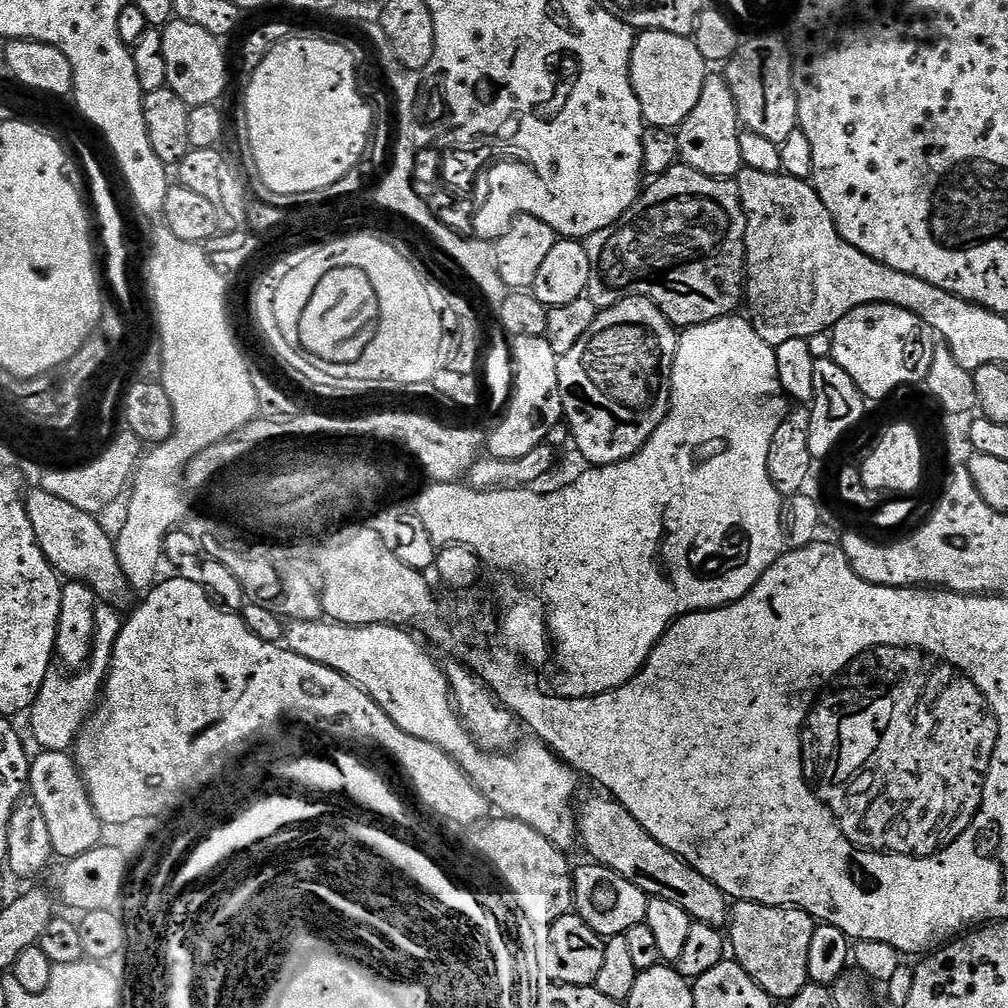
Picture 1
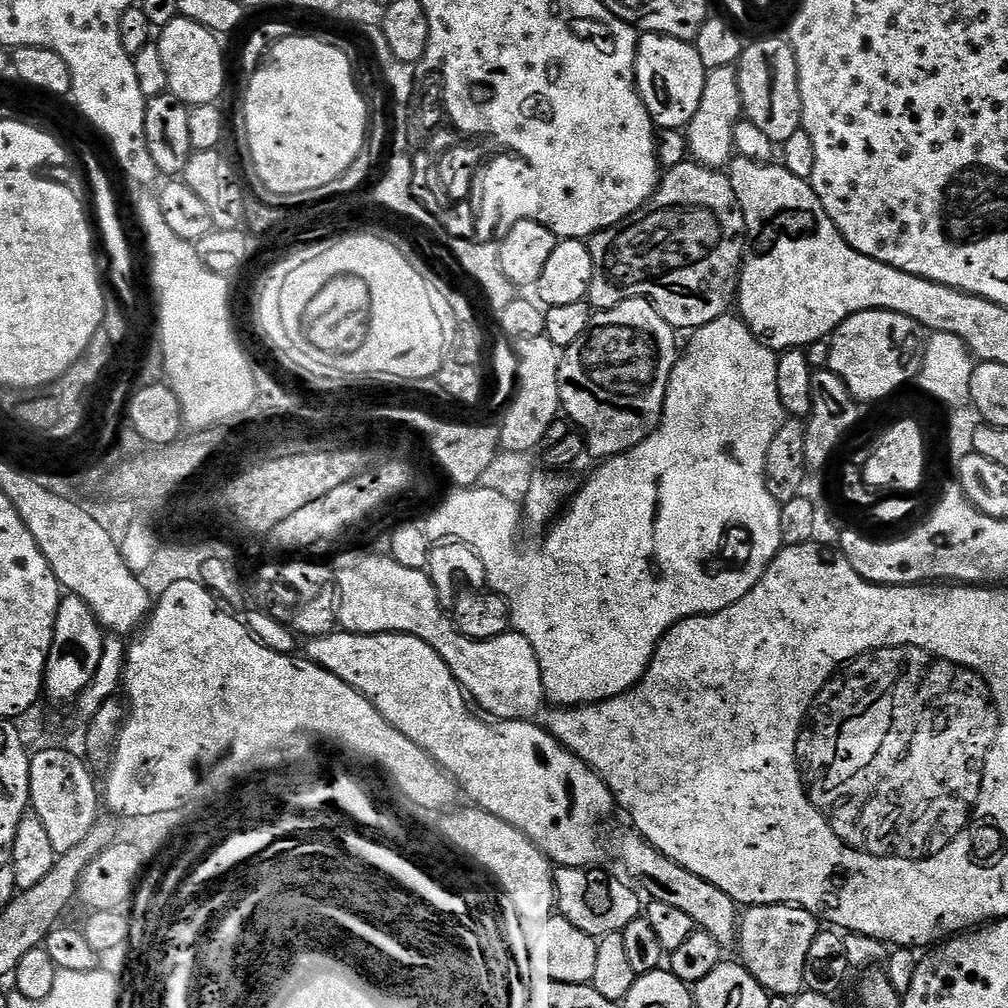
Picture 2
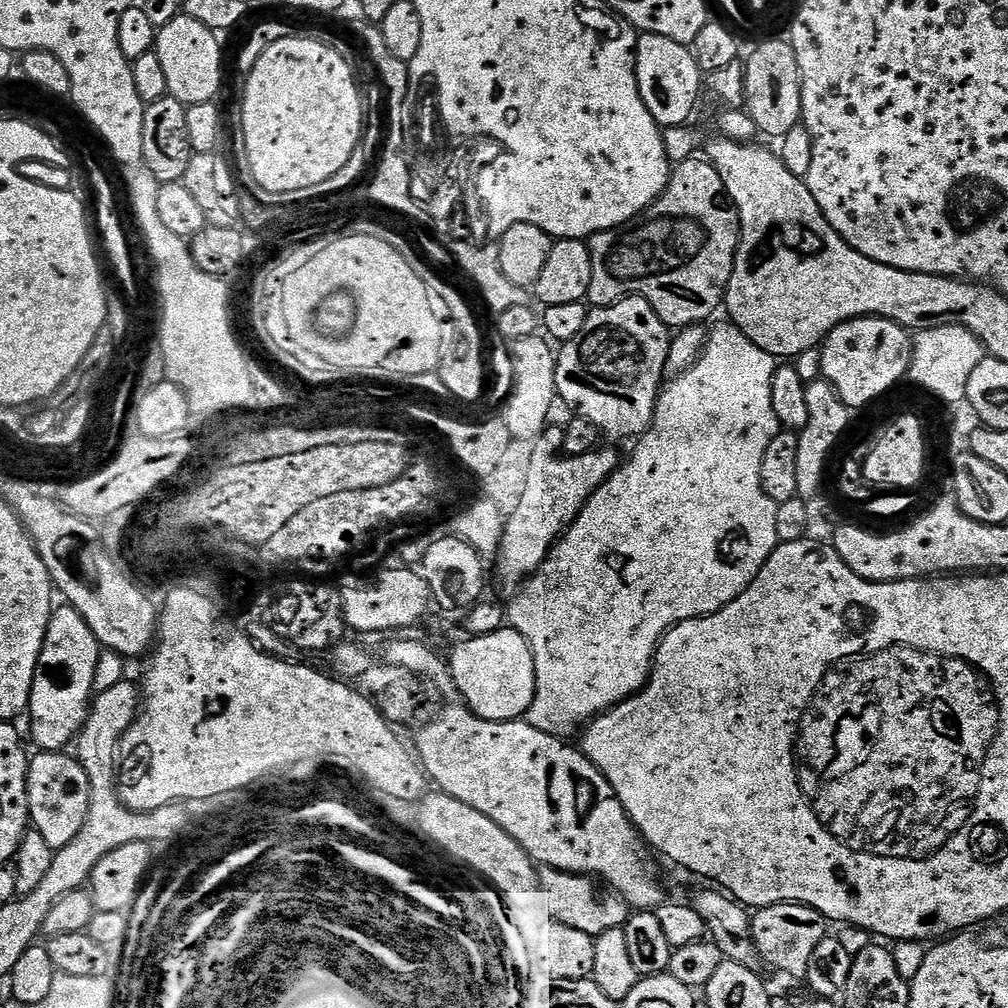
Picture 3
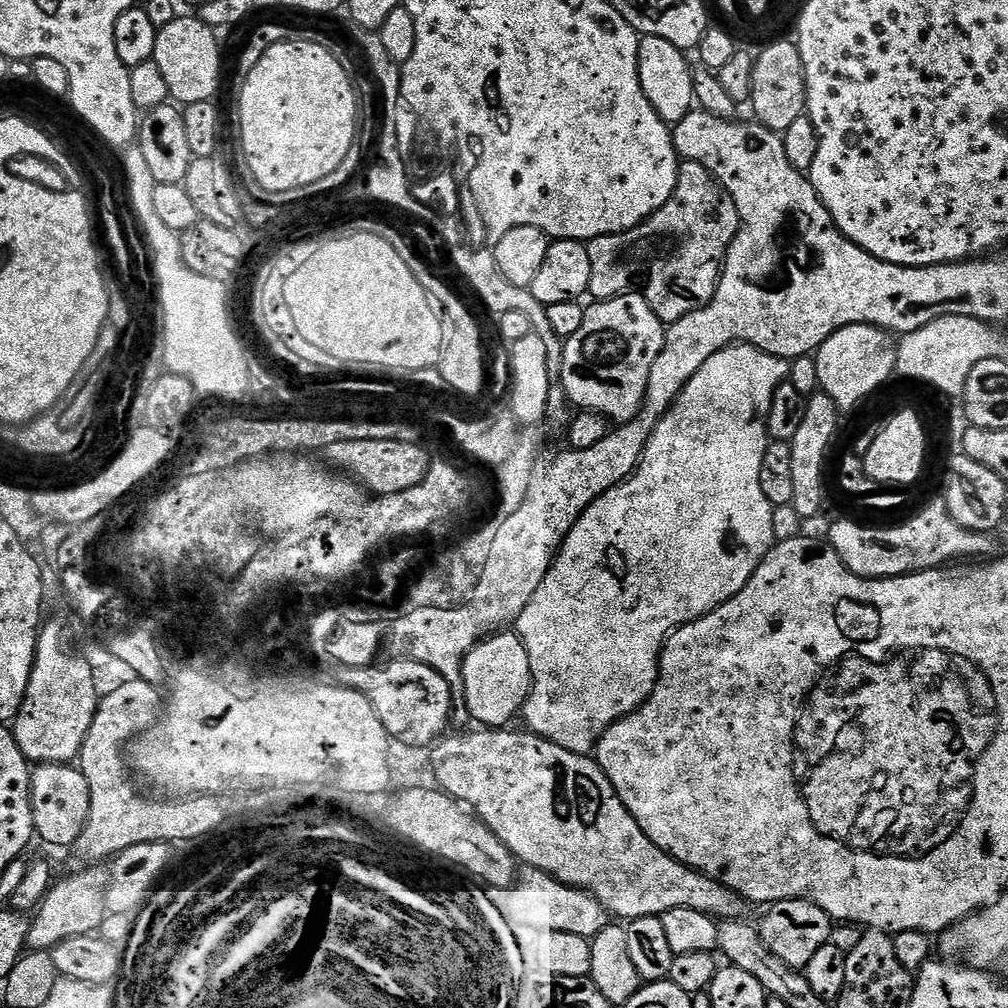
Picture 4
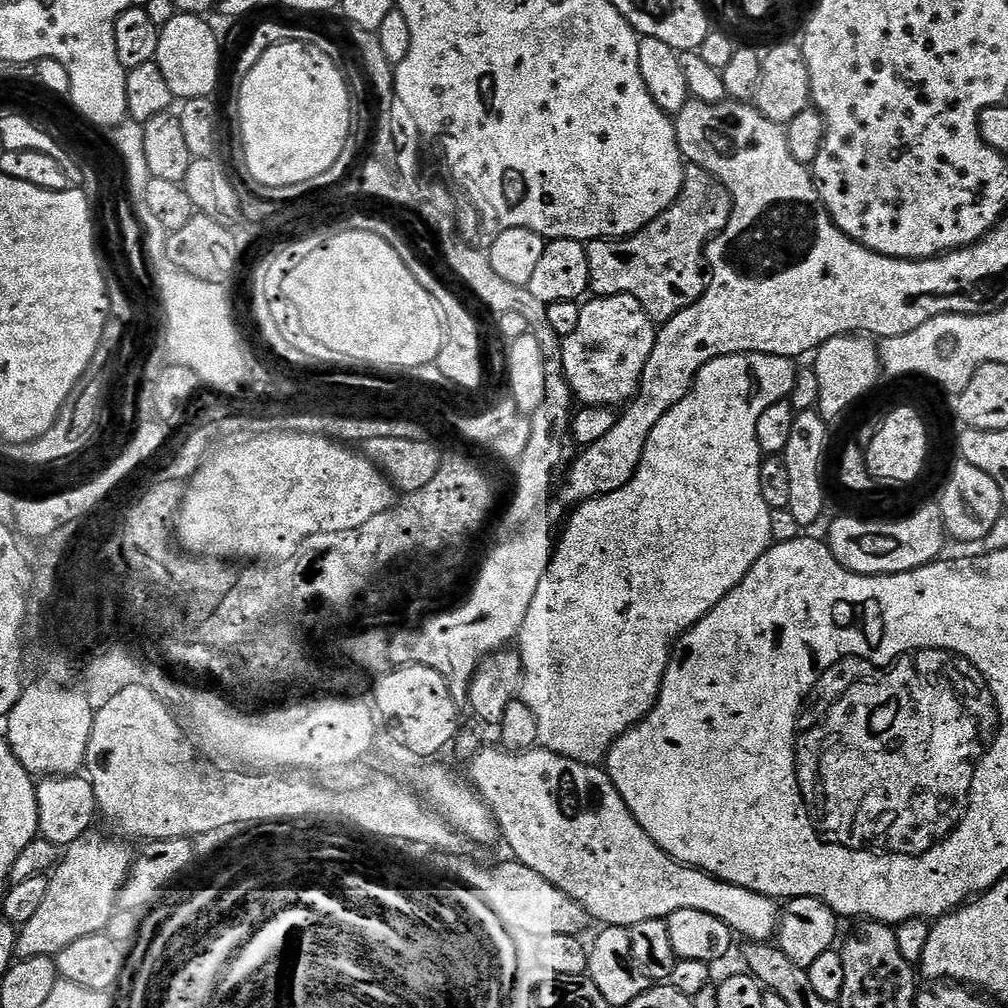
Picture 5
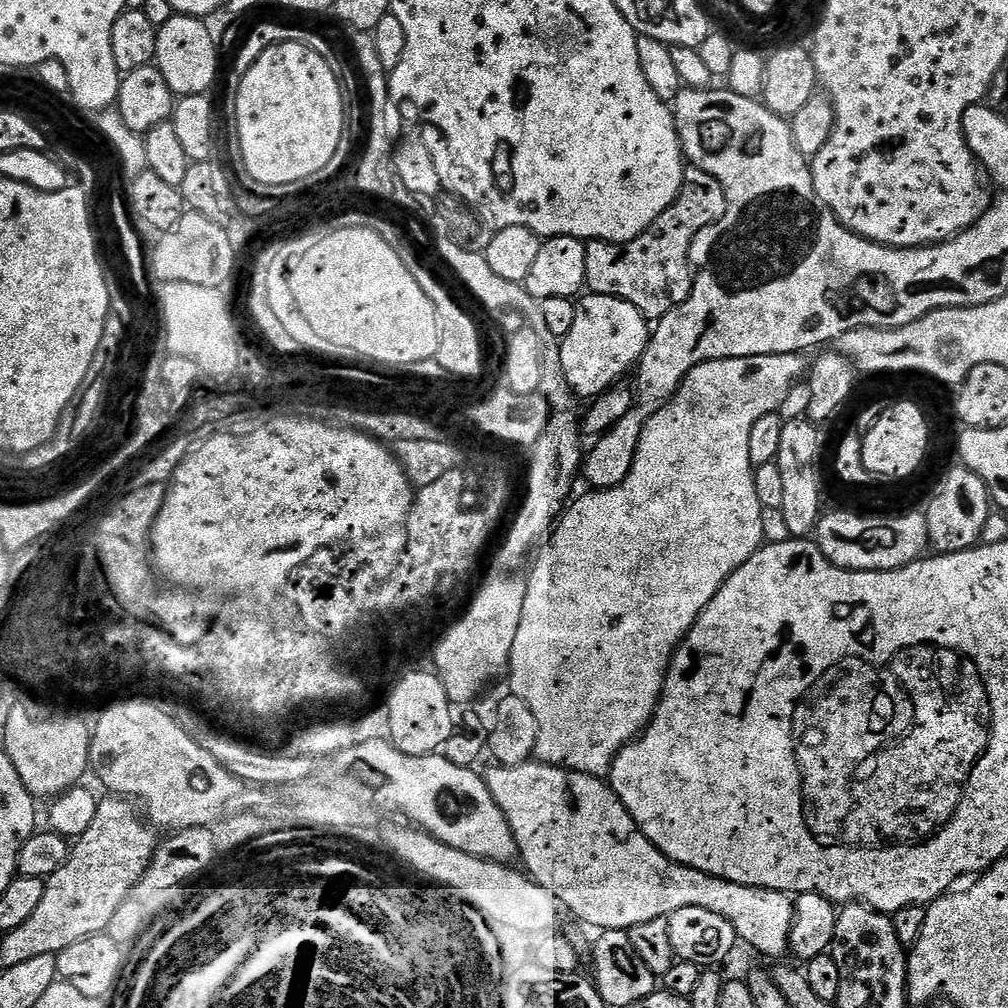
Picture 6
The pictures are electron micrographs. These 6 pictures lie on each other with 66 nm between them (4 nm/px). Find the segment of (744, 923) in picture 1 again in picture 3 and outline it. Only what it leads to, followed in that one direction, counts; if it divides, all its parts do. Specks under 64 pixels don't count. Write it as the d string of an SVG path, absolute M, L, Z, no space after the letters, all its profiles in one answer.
M775 904L759 909L751 917L751 929L751 940L757 957L763 963L765 960L774 971L781 972L784 976L803 978L818 942L829 935L830 924L821 912L807 908L804 904Z

